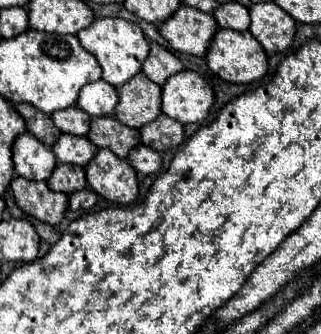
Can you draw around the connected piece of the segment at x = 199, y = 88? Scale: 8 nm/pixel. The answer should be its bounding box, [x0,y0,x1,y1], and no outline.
[162,72,214,124]

